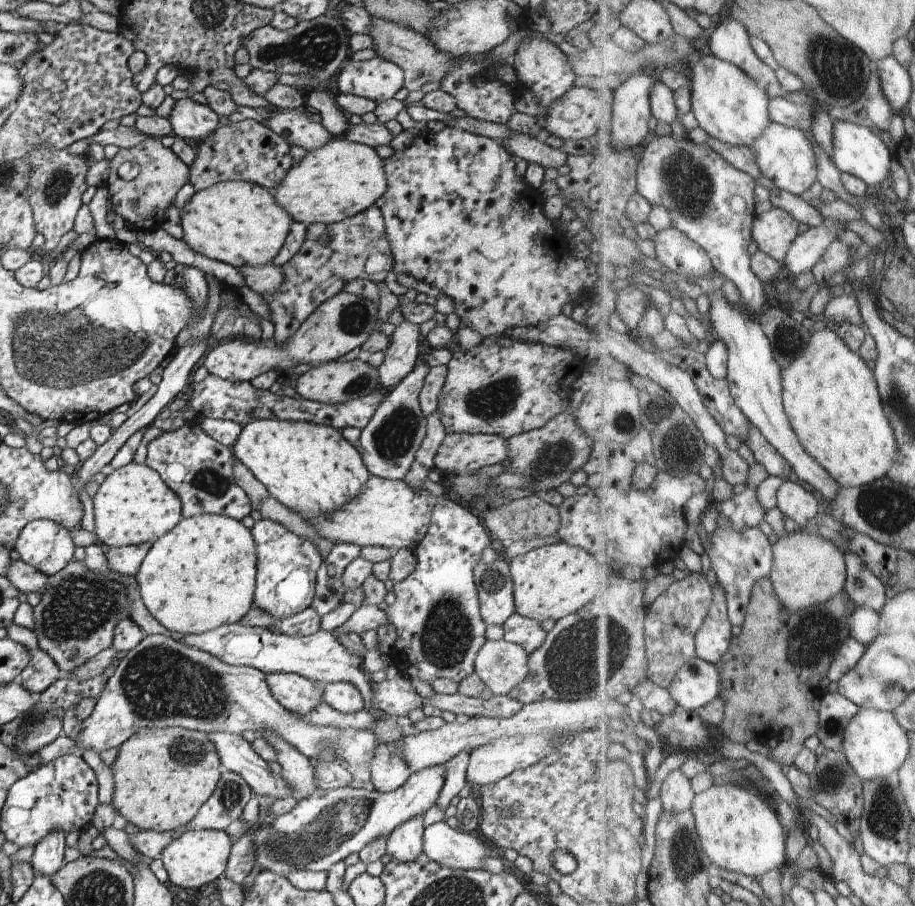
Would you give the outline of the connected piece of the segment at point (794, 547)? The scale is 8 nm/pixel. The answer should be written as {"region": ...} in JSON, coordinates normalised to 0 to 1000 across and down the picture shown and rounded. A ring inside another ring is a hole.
{"region":[[[872,584],[854,593],[847,600],[847,608],[847,625],[843,639],[861,673],[877,675],[919,658],[925,652],[929,636],[927,615],[916,600]]]}

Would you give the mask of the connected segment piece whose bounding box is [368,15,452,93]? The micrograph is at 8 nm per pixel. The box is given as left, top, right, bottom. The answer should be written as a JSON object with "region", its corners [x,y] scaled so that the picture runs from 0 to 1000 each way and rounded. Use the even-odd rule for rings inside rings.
{"region":[[[404,17],[402,38],[409,46],[409,55],[414,63],[432,68],[442,78],[442,96],[450,102],[472,102],[481,98],[483,86],[494,75],[494,65],[485,57],[479,57],[472,49],[466,46],[463,39],[457,38],[450,31],[439,26],[417,22]]]}

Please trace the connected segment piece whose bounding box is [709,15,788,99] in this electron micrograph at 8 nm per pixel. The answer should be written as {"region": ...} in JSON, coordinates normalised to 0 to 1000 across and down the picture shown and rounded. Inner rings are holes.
{"region":[[[792,17],[790,25],[777,40],[775,51],[783,62],[816,77],[839,100],[842,108],[858,108],[861,104],[849,77],[826,57],[823,40],[811,24]]]}

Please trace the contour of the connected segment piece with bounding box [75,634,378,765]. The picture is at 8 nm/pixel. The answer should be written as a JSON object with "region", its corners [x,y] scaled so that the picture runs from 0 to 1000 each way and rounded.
{"region":[[[177,700],[158,701],[158,703],[140,719],[140,722],[131,728],[127,740],[119,747],[111,766],[106,769],[105,779],[101,788],[91,795],[90,808],[83,817],[83,827],[86,833],[92,828],[109,831],[118,826],[128,826],[137,817],[140,817],[150,806],[160,802],[199,802],[201,806],[221,808],[256,808],[264,810],[269,806],[286,808],[297,806],[310,819],[321,823],[326,830],[334,837],[348,837],[354,828],[363,826],[367,837],[374,837],[374,842],[379,844],[405,843],[413,823],[413,815],[400,806],[385,806],[385,804],[366,804],[365,801],[345,801],[334,799],[332,795],[321,792],[316,784],[302,775],[302,770],[295,766],[291,745],[273,735],[254,735],[245,733],[240,726],[227,722],[213,714],[200,712],[197,708]]]}

